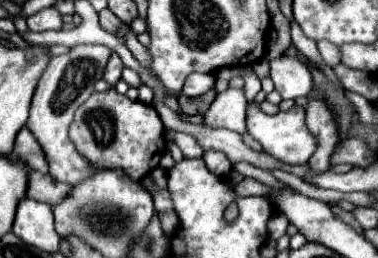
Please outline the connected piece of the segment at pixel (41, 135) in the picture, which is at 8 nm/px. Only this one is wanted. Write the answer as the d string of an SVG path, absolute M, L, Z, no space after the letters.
M78 44L70 48L68 54L64 56L54 56L42 74L38 88L34 92L32 108L30 108L30 118L26 126L30 132L36 136L38 144L44 150L46 162L48 162L48 172L52 178L66 182L66 184L78 184L90 174L88 162L76 152L74 144L68 138L68 128L74 118L76 108L88 100L88 96L94 92L94 82L102 78L106 62L110 58L110 48L106 46L96 46L96 44Z

